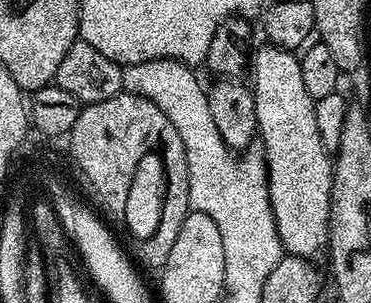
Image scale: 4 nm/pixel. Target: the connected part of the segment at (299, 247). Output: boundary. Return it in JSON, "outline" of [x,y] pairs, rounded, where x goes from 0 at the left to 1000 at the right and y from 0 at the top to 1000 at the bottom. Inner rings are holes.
{"outline":[[[695,149],[677,191],[677,294],[698,482],[725,561],[725,657],[741,752],[771,842],[844,858],[887,809],[900,525],[860,449],[860,409],[849,409],[849,330],[817,281],[809,188],[787,165],[712,149]]]}

